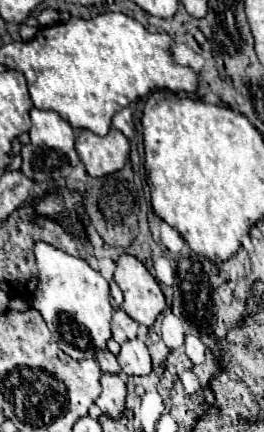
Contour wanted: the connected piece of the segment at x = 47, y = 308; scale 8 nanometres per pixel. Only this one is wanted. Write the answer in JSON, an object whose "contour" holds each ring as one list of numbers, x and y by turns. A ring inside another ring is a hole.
{"contour":[[36,242,34,256,40,278,32,298,32,308,36,308,42,314,52,332,52,338,70,358,94,358,94,352,98,348,106,348,106,342,112,338,110,320,114,310,108,302,108,280,104,280,98,270,90,268,86,260,74,258,46,242]]}

